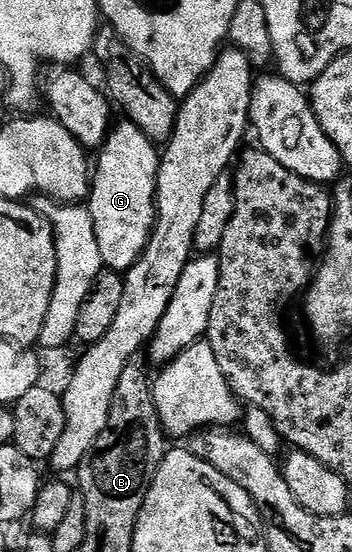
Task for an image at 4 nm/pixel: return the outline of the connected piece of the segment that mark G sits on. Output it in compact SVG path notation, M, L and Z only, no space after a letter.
M122 119L109 129L109 137L101 145L99 155L101 157L95 160L95 171L91 176L87 207L95 226L95 242L99 242L102 265L110 272L124 274L141 257L153 233L157 217L157 171L161 165L159 148L147 138L147 134L143 134L143 130L139 130L139 126Z

